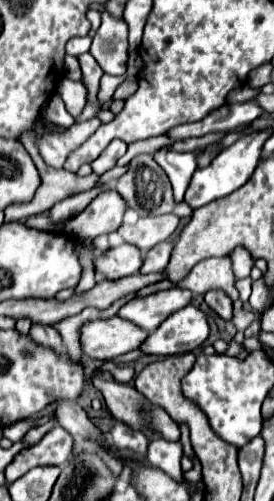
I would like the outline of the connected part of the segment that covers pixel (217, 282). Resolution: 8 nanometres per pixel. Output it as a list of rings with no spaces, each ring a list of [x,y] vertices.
[[[207,258],[199,262],[185,280],[181,280],[181,288],[191,290],[193,294],[205,294],[209,290],[223,290],[231,300],[237,300],[235,276],[231,268],[231,258]]]

